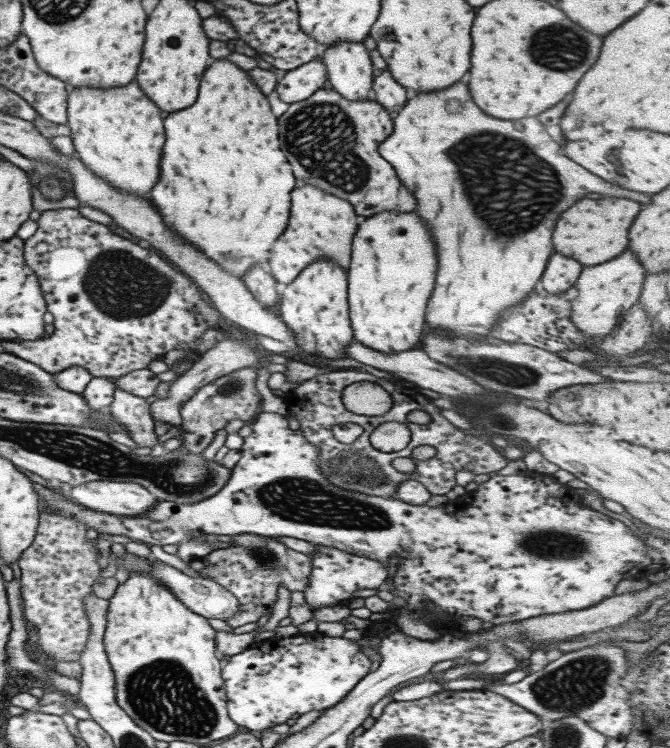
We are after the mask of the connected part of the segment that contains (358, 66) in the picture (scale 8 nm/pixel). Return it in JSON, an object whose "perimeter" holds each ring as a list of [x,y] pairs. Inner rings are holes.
{"perimeter":[[[337,41],[321,55],[327,87],[348,101],[372,98],[370,86],[376,71],[363,43]]]}

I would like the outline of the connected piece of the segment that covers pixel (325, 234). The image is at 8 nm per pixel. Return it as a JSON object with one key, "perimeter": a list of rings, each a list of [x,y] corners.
{"perimeter":[[[309,184],[295,188],[291,190],[287,228],[277,238],[275,246],[271,246],[265,267],[251,266],[246,270],[244,286],[262,307],[271,310],[279,301],[281,287],[293,282],[297,274],[311,262],[327,260],[346,272],[350,267],[351,241],[356,232],[357,215],[348,202],[325,194]]]}

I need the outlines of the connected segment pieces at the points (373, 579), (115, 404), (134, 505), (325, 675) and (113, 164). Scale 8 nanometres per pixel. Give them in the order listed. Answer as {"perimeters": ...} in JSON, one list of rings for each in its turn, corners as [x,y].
{"perimeters":[[[[312,544],[314,553],[310,556],[311,572],[303,596],[306,604],[311,608],[318,606],[332,607],[345,604],[351,599],[355,590],[369,590],[377,588],[387,578],[387,569],[379,561],[362,556],[347,554],[332,546]]],[[[114,389],[107,412],[122,426],[123,432],[127,432],[137,447],[151,448],[158,442],[157,436],[153,433],[154,418],[144,398],[121,389]]],[[[101,480],[84,482],[79,486],[71,486],[70,494],[73,502],[89,510],[119,517],[139,516],[158,502],[155,496],[152,496],[145,488],[134,482],[107,482]]],[[[316,632],[295,634],[285,638],[273,636],[230,656],[220,667],[228,718],[237,727],[242,726],[249,731],[260,732],[275,725],[285,724],[286,720],[295,721],[312,710],[323,711],[334,706],[368,673],[370,661],[359,650],[357,643],[371,648],[364,640],[352,641]]],[[[136,80],[110,89],[79,87],[68,91],[66,117],[74,152],[88,169],[124,193],[133,193],[142,197],[148,195],[149,188],[159,178],[159,158],[164,138],[163,126],[161,126],[163,116],[157,106],[140,90]]]]}

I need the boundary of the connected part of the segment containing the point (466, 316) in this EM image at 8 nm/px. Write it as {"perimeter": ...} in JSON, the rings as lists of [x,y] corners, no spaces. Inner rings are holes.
{"perimeter":[[[455,82],[447,90],[439,90],[435,94],[415,94],[415,98],[404,102],[392,120],[389,136],[379,143],[379,154],[395,169],[399,180],[413,193],[417,214],[431,226],[433,238],[437,242],[437,258],[441,260],[437,262],[435,288],[427,300],[425,326],[455,336],[455,341],[457,338],[471,342],[497,341],[490,334],[497,328],[494,324],[500,314],[527,298],[527,294],[533,292],[536,282],[540,280],[545,262],[553,250],[551,230],[563,210],[567,210],[575,200],[583,198],[589,192],[627,198],[640,205],[651,202],[641,193],[611,186],[609,182],[589,174],[569,158],[557,154],[557,148],[559,146],[535,118],[505,122],[483,114],[471,102],[471,96],[463,82]],[[507,142],[511,150],[503,150],[501,158],[495,160],[497,150],[501,150],[501,146]],[[473,146],[479,152],[471,152]],[[499,172],[509,184],[499,184]],[[580,176],[589,176],[589,184],[581,184]]]}

